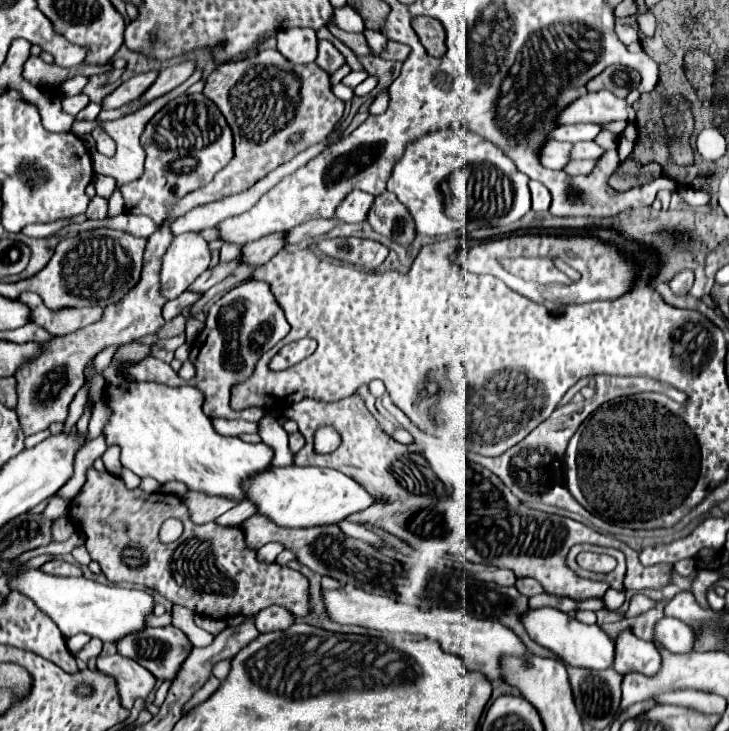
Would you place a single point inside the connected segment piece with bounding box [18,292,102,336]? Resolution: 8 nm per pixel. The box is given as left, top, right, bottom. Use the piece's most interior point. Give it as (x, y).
(68, 320)

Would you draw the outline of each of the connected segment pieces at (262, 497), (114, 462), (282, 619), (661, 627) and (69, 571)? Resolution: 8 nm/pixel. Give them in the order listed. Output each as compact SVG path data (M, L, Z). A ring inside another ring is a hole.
M284 466L272 468L264 474L250 478L244 484L248 492L248 500L258 506L258 512L264 512L270 520L286 528L308 528L322 524L338 524L340 520L362 512L372 506L376 498L362 488L356 480L332 468L300 468L300 466Z
M108 448L108 450L104 452L102 460L104 460L108 472L120 476L120 468L122 468L122 464L120 464L120 448Z
M280 606L264 608L260 614L256 614L256 628L258 632L274 632L274 630L286 630L294 624L292 612Z
M662 618L656 624L656 636L654 640L658 640L666 650L670 652L690 652L692 650L692 642L694 642L694 634L692 628L682 624L676 618Z
M52 558L48 560L40 570L44 570L46 574L56 574L56 576L82 576L82 570L76 564Z

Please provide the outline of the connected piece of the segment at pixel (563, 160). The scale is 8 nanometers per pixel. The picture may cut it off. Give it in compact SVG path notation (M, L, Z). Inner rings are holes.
M548 140L540 152L540 160L546 168L552 170L562 170L570 160L568 152L572 152L572 144L564 144L558 140Z

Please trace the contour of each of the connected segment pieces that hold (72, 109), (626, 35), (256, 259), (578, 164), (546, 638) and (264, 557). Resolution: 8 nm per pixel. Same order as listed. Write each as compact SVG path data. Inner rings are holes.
M78 94L78 96L70 96L70 98L62 98L62 108L66 114L76 116L86 104L88 104L88 96L86 94Z
M618 24L616 34L618 34L618 38L620 38L626 46L630 46L632 42L638 42L638 32L636 32L632 26L628 26L628 24Z
M272 232L272 236L264 236L258 242L254 240L252 244L246 244L242 248L242 260L246 264L266 264L272 256L276 256L284 248L282 240L284 232Z
M572 160L564 170L568 174L588 174L596 168L596 164L598 164L598 160Z
M538 608L538 610L528 610L528 614L524 616L524 626L526 626L526 632L530 634L530 638L534 642L552 650L568 666L588 668L588 670L612 668L614 640L610 640L608 634L596 624L586 626L586 624L578 622L576 618L564 614L556 608Z
M268 543L259 550L257 550L257 558L260 562L267 564L276 561L277 556L284 550L284 547L280 543Z

